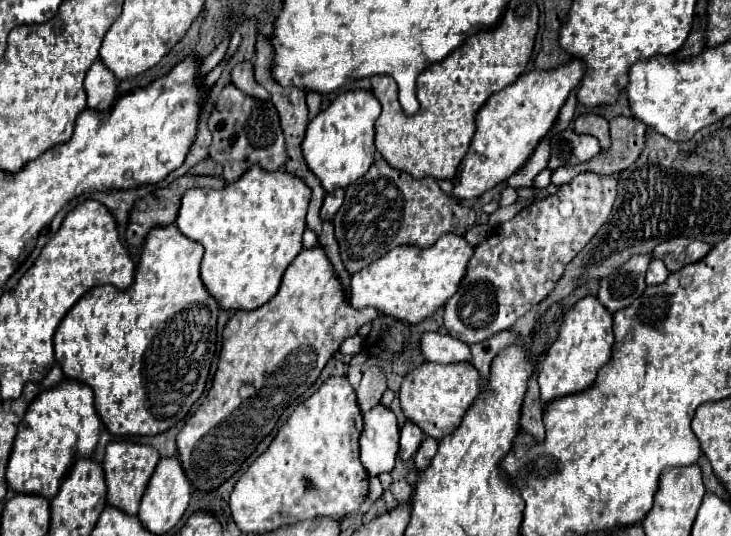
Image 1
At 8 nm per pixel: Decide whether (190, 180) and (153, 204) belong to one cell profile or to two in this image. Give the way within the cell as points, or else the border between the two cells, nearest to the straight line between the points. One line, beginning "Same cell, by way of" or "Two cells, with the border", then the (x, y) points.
Same cell, by way of (173, 193)

